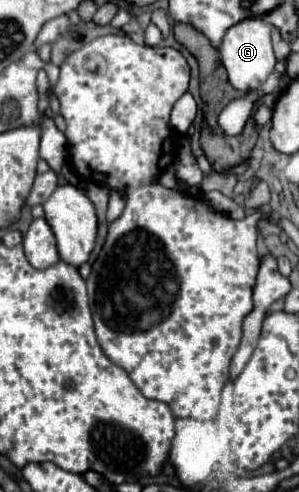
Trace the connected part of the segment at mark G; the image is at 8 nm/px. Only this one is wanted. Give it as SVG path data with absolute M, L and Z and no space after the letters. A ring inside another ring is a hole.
M259 18L243 20L231 26L223 38L219 52L221 52L221 62L229 74L229 82L241 92L259 88L259 84L273 72L275 62L277 62L271 48L271 26Z

